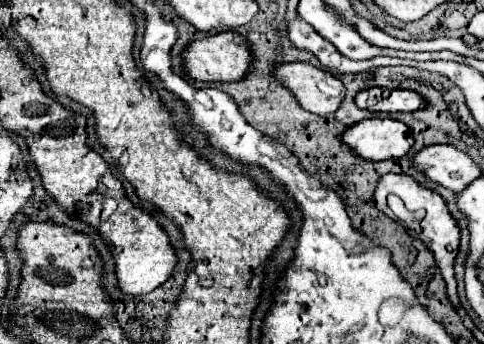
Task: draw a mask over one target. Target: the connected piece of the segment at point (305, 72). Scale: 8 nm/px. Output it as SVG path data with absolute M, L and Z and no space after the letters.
M276 63L272 77L294 93L302 109L320 117L336 111L346 95L344 85L330 71L316 69L310 63Z

